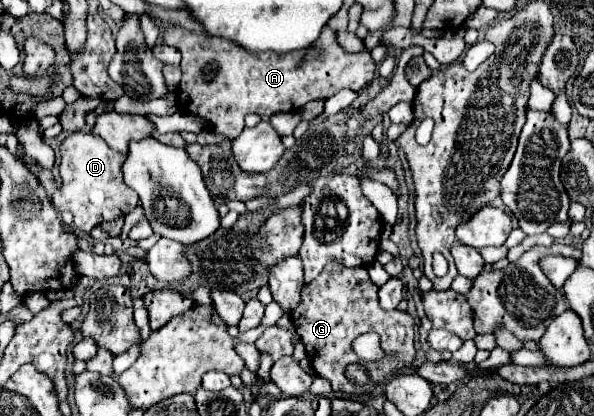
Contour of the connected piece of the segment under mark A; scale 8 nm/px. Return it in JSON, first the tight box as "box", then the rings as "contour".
{"box":[163,26,375,142],"contour":[[[169,26],[163,32],[163,42],[169,46],[175,46],[181,52],[181,84],[179,84],[179,110],[193,114],[201,120],[205,120],[209,124],[209,130],[213,134],[221,134],[225,136],[227,142],[231,142],[233,138],[237,138],[243,130],[243,118],[249,112],[255,112],[259,116],[273,116],[279,112],[297,112],[301,110],[307,102],[321,98],[327,100],[331,96],[335,96],[339,90],[349,88],[359,92],[361,88],[369,86],[373,80],[373,72],[375,72],[375,60],[371,58],[369,50],[361,50],[357,54],[345,54],[339,46],[337,46],[337,35],[331,28],[325,28],[321,32],[321,36],[317,42],[308,49],[319,49],[323,52],[321,58],[307,62],[305,54],[310,50],[299,50],[289,52],[289,54],[277,54],[277,52],[243,52],[243,48],[239,48],[239,44],[231,44],[231,40],[219,40],[217,36],[201,36],[201,34],[193,34],[183,30],[181,26]]]}

